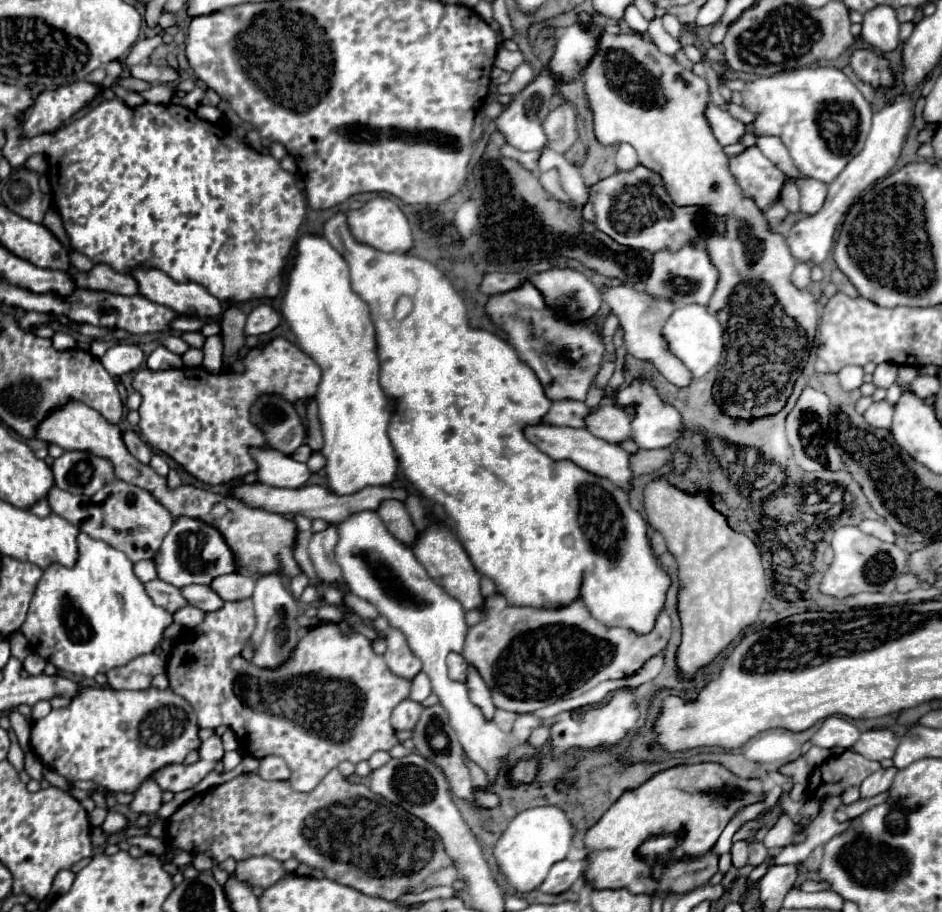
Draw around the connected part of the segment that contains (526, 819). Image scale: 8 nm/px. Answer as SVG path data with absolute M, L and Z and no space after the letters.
M534 807L518 813L504 835L500 837L494 857L498 861L500 871L506 875L508 883L516 891L532 891L536 889L548 875L550 867L562 859L570 849L574 835L574 827L566 813L560 807Z

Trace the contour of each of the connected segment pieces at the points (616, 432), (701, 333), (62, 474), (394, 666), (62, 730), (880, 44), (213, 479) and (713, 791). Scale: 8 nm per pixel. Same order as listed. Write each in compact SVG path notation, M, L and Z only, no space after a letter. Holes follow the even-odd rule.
M602 405L594 409L588 419L588 431L608 443L622 443L632 439L632 429L630 429L630 417L624 409L616 405Z
M682 305L678 307L664 325L664 337L668 339L670 351L682 359L682 363L692 371L694 377L704 377L708 371L720 365L724 353L724 331L722 325L708 313L704 305Z
M66 451L62 457L58 457L54 461L52 473L54 473L56 487L70 491L70 493L80 493L80 495L94 495L100 487L104 487L106 483L112 483L116 479L112 463L106 457L98 457L88 451Z
M376 617L372 621L372 627L380 635L384 635L384 639L388 643L388 649L384 653L384 659L386 659L386 665L392 669L392 673L396 673L400 677L406 677L406 679L412 679L422 669L422 663L410 651L406 637L398 629L390 627L384 617Z
M84 687L82 693L72 699L70 707L52 709L50 715L32 723L30 747L40 757L44 767L52 767L68 781L94 781L112 793L132 793L158 769L172 763L182 763L192 749L200 747L200 739L192 705L172 689L158 691L150 687L144 691L116 691Z
M878 5L876 9L864 13L862 39L870 47L880 49L882 53L894 51L896 45L900 43L898 31L900 31L900 21L896 17L896 9L892 9L890 5Z
M284 337L272 339L264 349L252 347L244 357L244 371L208 373L204 367L152 371L140 367L132 387L142 395L140 435L154 449L172 457L186 473L206 485L222 485L256 473L250 449L266 449L264 433L248 421L252 401L262 393L276 393L286 401L310 403L320 385L320 367Z
M698 763L698 765L676 765L664 771L654 773L648 781L644 781L636 789L628 789L622 793L622 797L600 817L600 821L586 833L584 843L588 849L588 869L584 873L584 879L592 883L594 889L620 889L626 887L630 893L654 893L654 889L660 889L662 893L688 893L708 883L708 879L718 871L718 857L710 853L710 847L716 843L718 835L726 827L726 823L732 819L732 815L754 803L760 801L764 795L762 781L760 779L740 779L734 773L730 773L720 763ZM680 827L686 829L686 839L678 849L670 853L670 859L664 867L662 879L656 883L650 879L650 863L636 857L638 845L654 833L674 833Z

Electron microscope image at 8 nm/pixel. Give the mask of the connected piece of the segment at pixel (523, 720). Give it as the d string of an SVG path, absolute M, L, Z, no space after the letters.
M518 715L516 723L514 723L514 729L512 729L512 735L514 735L516 743L518 743L518 745L528 743L530 733L532 733L536 727L540 727L540 725L542 725L542 723L540 723L540 719L538 719L536 715Z

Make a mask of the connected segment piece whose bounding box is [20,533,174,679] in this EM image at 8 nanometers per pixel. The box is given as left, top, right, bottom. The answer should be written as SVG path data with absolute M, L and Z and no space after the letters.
M86 533L78 535L78 549L80 557L72 569L62 567L60 563L52 563L48 569L44 569L44 575L36 587L34 599L28 609L28 617L20 631L30 643L30 649L40 657L44 657L48 663L56 665L62 673L72 673L76 677L94 677L98 673L106 673L114 667L122 667L128 661L152 653L156 647L164 641L164 631L174 623L172 613L168 609L156 605L146 589L144 583L134 575L132 563L128 557L92 537Z

